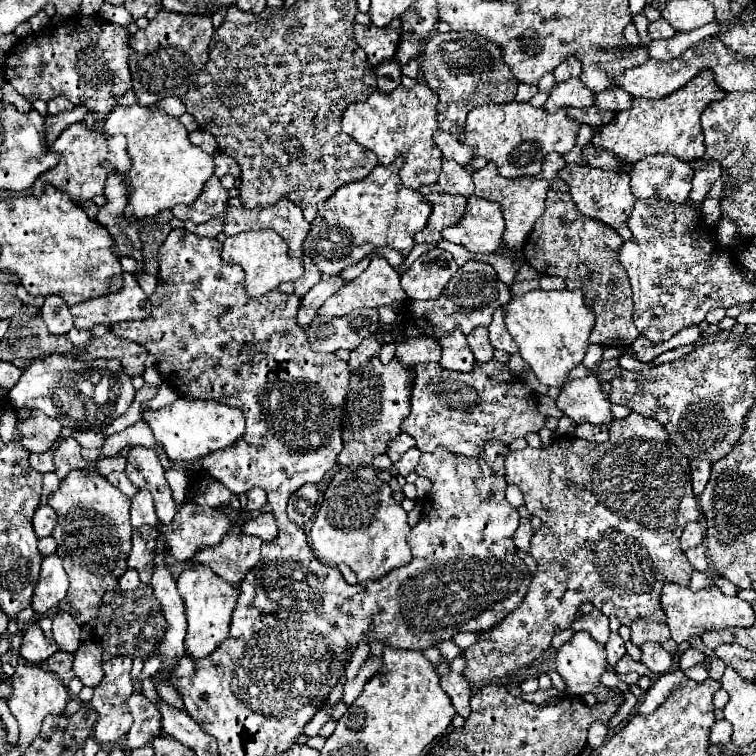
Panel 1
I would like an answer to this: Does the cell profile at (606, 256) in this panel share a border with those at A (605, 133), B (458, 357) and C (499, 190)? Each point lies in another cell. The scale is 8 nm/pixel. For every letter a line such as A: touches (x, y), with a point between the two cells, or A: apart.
A: apart
B: apart
C: touches (536, 219)

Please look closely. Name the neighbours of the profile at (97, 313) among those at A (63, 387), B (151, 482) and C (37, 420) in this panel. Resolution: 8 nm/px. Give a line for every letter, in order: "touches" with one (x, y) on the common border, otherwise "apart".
A: apart
B: apart
C: apart

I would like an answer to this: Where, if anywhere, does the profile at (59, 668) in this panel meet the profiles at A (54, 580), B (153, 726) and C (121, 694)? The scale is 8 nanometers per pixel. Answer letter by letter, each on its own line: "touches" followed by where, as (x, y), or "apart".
A: apart
B: apart
C: apart

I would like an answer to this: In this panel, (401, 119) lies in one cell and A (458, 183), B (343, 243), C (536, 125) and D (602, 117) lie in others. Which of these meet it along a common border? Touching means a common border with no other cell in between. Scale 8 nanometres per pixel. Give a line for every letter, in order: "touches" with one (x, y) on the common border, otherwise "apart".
A: touches (439, 170)
B: touches (398, 172)
C: apart
D: apart

